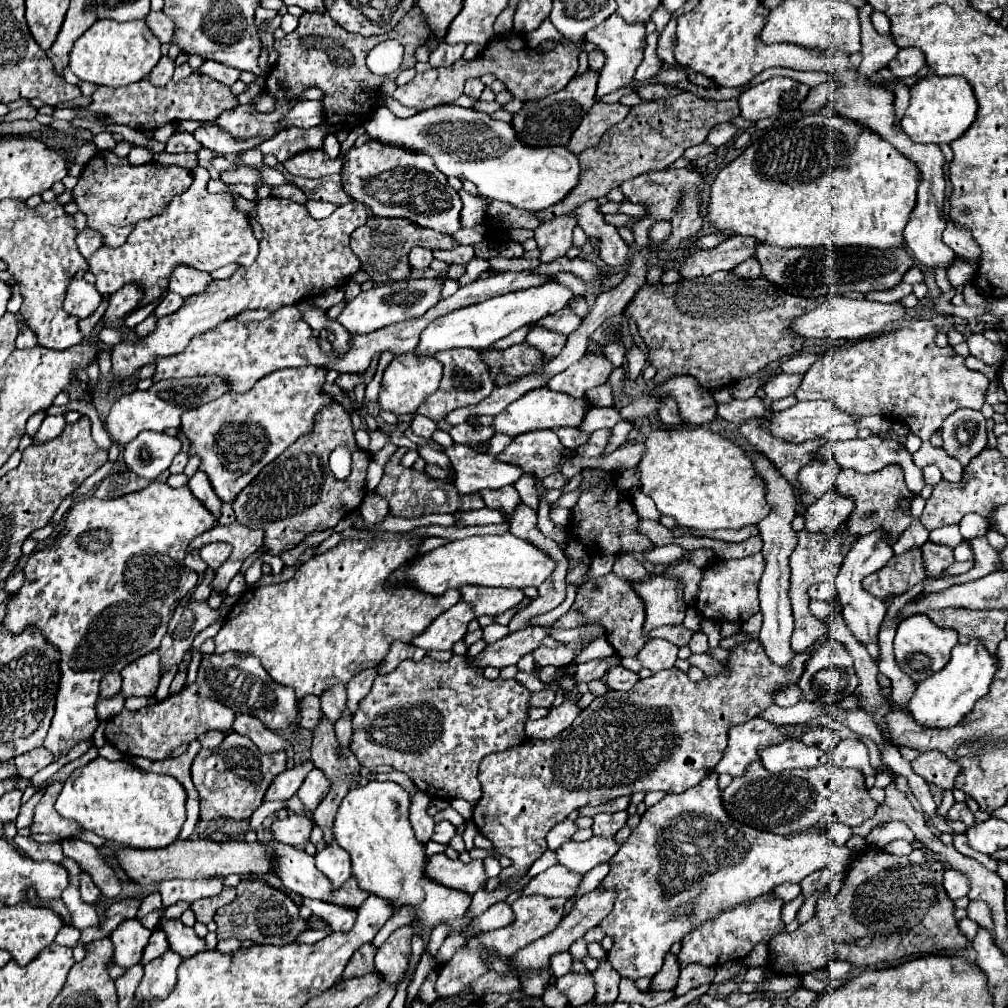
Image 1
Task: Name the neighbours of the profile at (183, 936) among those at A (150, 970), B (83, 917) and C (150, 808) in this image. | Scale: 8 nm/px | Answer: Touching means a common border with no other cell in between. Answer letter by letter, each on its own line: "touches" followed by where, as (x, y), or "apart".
A: touches (176, 952)
B: apart
C: apart

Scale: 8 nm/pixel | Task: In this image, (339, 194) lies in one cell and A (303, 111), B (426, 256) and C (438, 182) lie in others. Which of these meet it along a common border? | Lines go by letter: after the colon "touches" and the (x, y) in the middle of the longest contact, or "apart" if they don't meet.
A: apart
B: apart
C: touches (344, 188)

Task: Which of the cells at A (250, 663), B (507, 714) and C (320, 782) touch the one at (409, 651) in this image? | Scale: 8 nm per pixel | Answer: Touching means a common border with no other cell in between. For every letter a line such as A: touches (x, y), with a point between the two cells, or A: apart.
A: apart
B: touches (400, 662)
C: apart

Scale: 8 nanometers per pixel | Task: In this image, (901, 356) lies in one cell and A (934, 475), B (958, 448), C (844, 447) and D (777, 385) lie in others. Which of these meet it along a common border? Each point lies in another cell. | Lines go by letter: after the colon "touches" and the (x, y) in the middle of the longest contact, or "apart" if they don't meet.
A: touches (937, 468)
B: touches (952, 456)
C: touches (915, 463)
D: touches (799, 385)

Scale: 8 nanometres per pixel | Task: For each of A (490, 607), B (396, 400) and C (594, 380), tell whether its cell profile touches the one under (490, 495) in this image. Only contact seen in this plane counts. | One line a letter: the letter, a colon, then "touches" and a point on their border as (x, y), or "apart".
A: apart
B: apart
C: apart

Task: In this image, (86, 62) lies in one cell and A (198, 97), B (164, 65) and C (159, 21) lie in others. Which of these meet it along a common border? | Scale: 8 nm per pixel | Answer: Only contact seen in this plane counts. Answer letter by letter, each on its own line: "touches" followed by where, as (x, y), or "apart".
A: touches (123, 85)
B: touches (155, 65)
C: touches (152, 33)

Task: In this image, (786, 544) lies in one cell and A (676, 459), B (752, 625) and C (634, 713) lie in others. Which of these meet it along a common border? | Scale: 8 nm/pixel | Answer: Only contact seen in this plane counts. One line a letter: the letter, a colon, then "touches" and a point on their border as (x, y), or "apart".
A: touches (763, 486)
B: touches (762, 623)
C: touches (770, 658)

